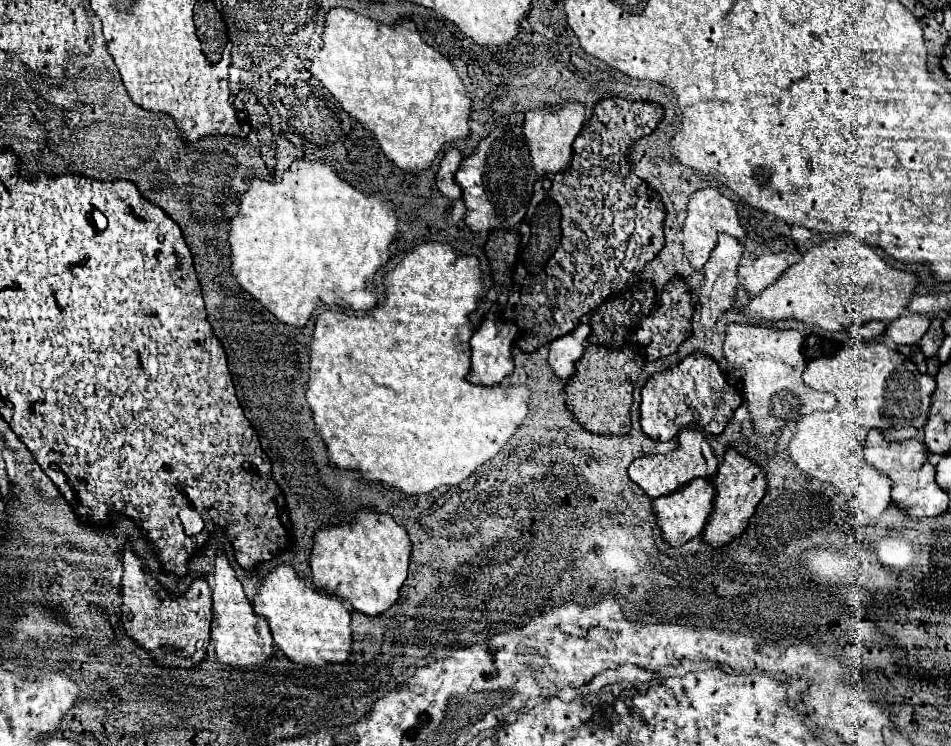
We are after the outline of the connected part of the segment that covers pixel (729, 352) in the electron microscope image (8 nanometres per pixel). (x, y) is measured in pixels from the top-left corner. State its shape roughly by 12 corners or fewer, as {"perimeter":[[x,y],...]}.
{"perimeter":[[725,326],[729,378],[791,414],[821,410],[797,328]]}

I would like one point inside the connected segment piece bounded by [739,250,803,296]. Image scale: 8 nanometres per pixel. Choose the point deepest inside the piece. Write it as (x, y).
(765, 270)

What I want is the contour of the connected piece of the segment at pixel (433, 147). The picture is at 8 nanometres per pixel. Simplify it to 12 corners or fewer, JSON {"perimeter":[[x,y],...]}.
{"perimeter":[[325,16],[317,72],[403,170],[469,136],[471,100],[411,18]]}

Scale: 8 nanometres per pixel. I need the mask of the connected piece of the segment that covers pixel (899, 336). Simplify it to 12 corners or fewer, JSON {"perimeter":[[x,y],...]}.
{"perimeter":[[903,314],[887,324],[895,344],[917,344],[931,320]]}

